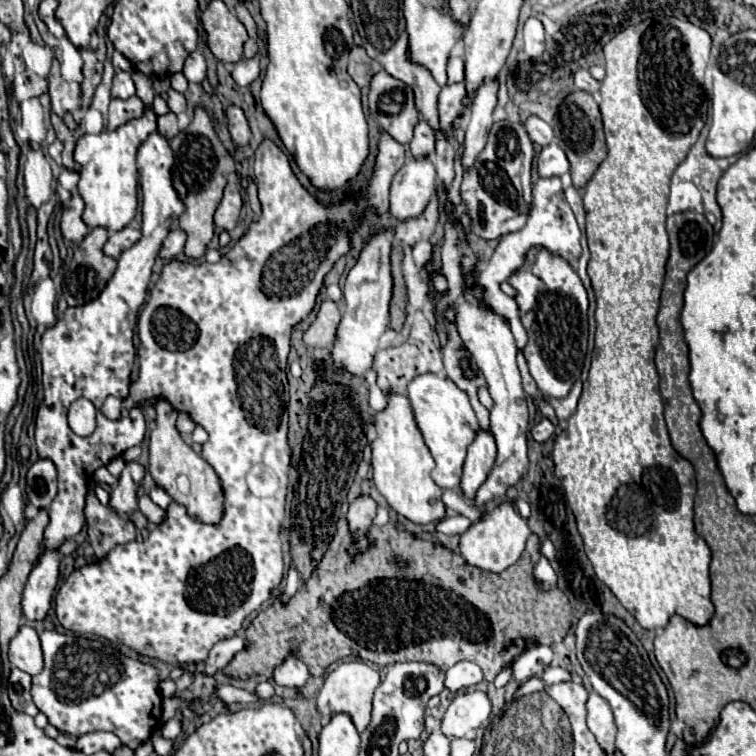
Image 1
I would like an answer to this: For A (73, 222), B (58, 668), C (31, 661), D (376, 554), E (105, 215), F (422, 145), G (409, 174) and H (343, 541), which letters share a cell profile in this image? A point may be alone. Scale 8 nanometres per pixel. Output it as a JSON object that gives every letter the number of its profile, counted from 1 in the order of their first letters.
{"A":1,"B":2,"C":3,"D":4,"E":5,"F":6,"G":7,"H":4}

